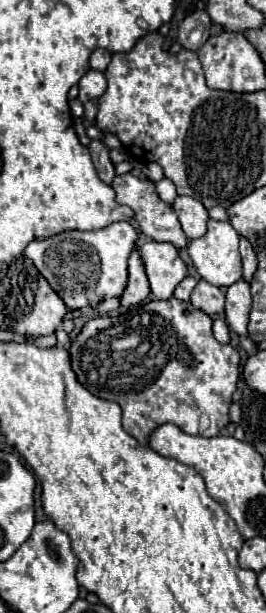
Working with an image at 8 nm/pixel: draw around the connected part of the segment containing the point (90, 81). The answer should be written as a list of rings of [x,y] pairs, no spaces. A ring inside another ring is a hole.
[[[87,71],[79,81],[79,101],[87,103],[89,99],[101,97],[107,89],[105,75],[101,71]]]

